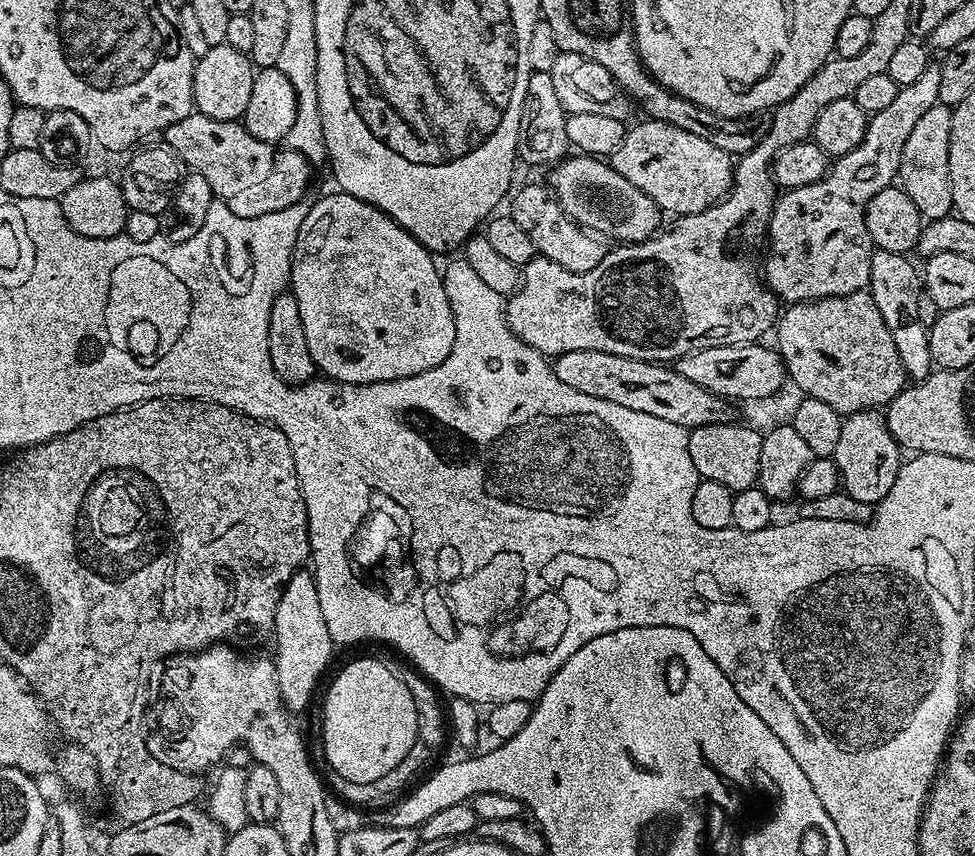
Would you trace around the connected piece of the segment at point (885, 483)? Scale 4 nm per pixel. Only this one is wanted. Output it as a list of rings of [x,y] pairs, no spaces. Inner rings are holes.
[[[879,411],[856,412],[853,416],[843,417],[843,422],[842,434],[838,434],[838,446],[831,457],[840,472],[842,490],[850,498],[873,506],[879,505],[886,494],[890,494],[894,478],[898,478],[902,449],[890,434],[885,417]]]

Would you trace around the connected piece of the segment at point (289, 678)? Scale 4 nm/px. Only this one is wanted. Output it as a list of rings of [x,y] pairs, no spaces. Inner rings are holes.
[[[311,571],[295,572],[290,582],[286,582],[272,627],[276,636],[274,659],[280,697],[289,713],[297,714],[311,702],[312,691],[320,675],[327,670],[334,651],[330,630],[326,630],[326,618],[322,618],[322,606],[318,602],[316,577]]]

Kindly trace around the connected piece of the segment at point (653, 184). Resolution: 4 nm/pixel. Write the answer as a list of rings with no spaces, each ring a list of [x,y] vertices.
[[[647,118],[641,121],[625,131],[622,146],[612,152],[610,163],[626,182],[654,201],[661,213],[673,212],[676,218],[693,216],[714,206],[732,191],[734,160],[726,150],[718,150],[706,138],[678,130],[670,122]]]

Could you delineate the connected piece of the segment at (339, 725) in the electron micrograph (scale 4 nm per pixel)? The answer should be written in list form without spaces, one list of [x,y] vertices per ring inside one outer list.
[[[364,656],[361,660],[352,660],[336,677],[332,680],[332,685],[328,688],[328,697],[324,700],[324,738],[322,737],[322,747],[326,758],[329,760],[330,766],[335,771],[346,778],[347,782],[368,783],[375,782],[382,775],[389,773],[398,766],[398,762],[402,758],[406,758],[406,754],[410,754],[410,750],[418,742],[416,731],[418,730],[418,714],[414,710],[414,698],[410,698],[410,690],[406,690],[406,686],[402,686],[402,682],[397,678],[395,671],[389,670],[380,660],[371,660],[370,657]]]

